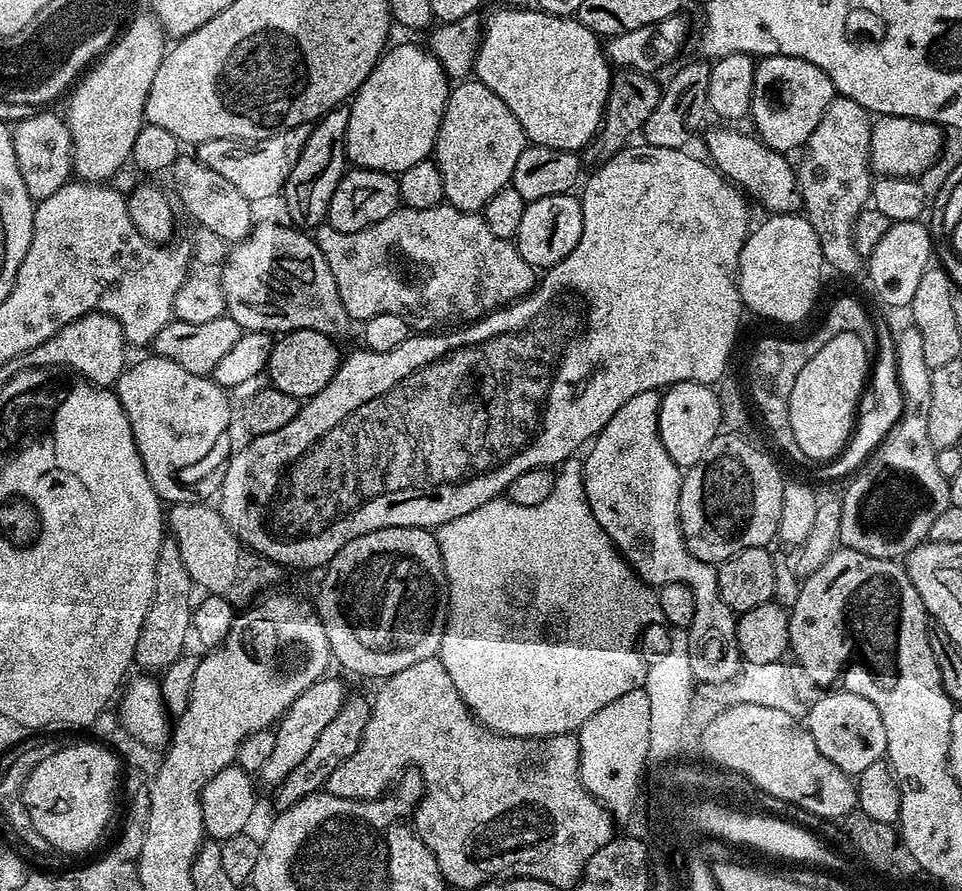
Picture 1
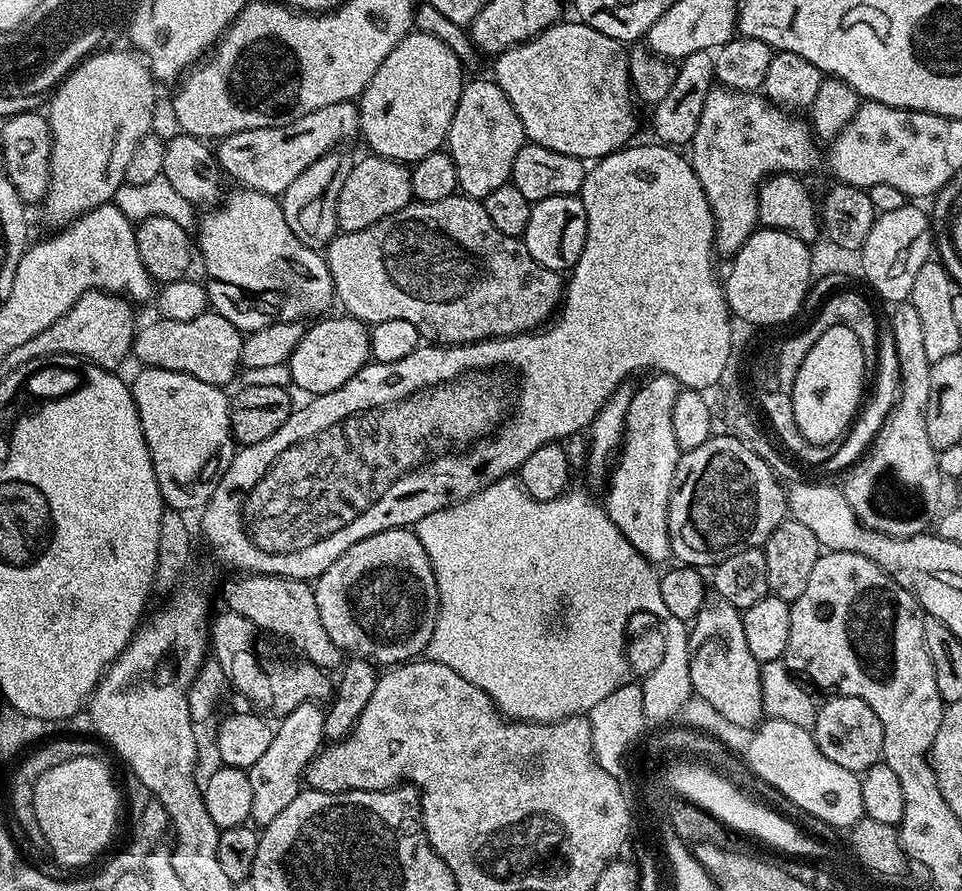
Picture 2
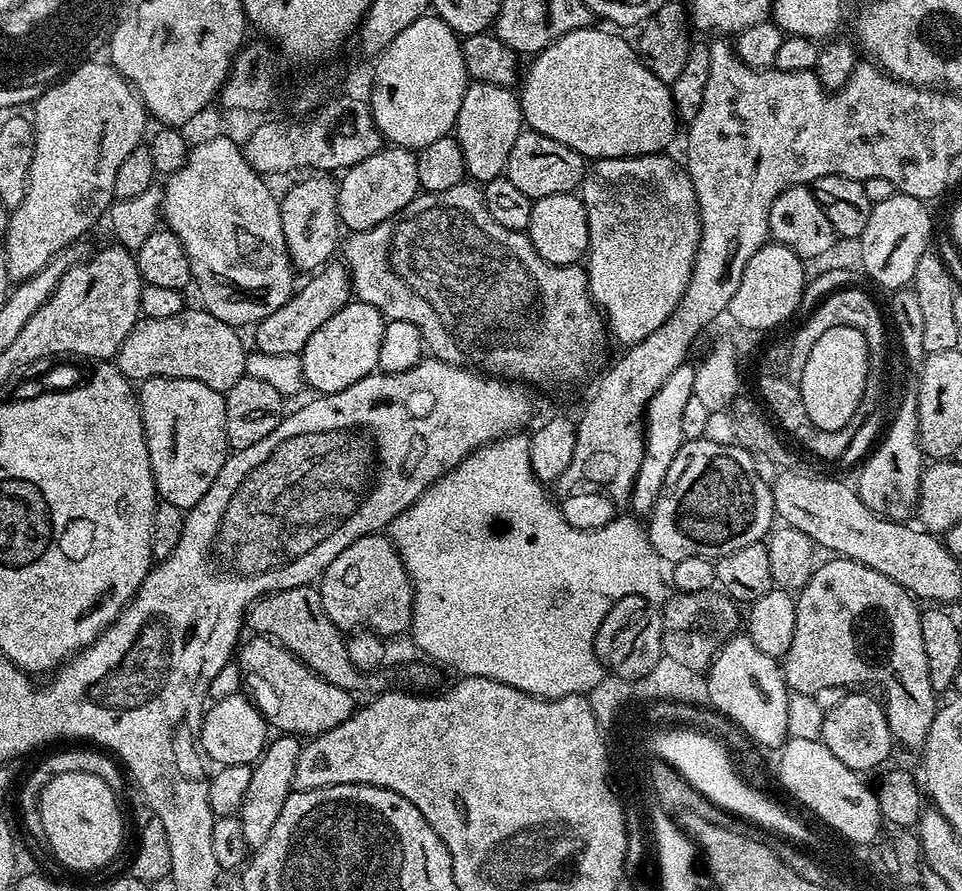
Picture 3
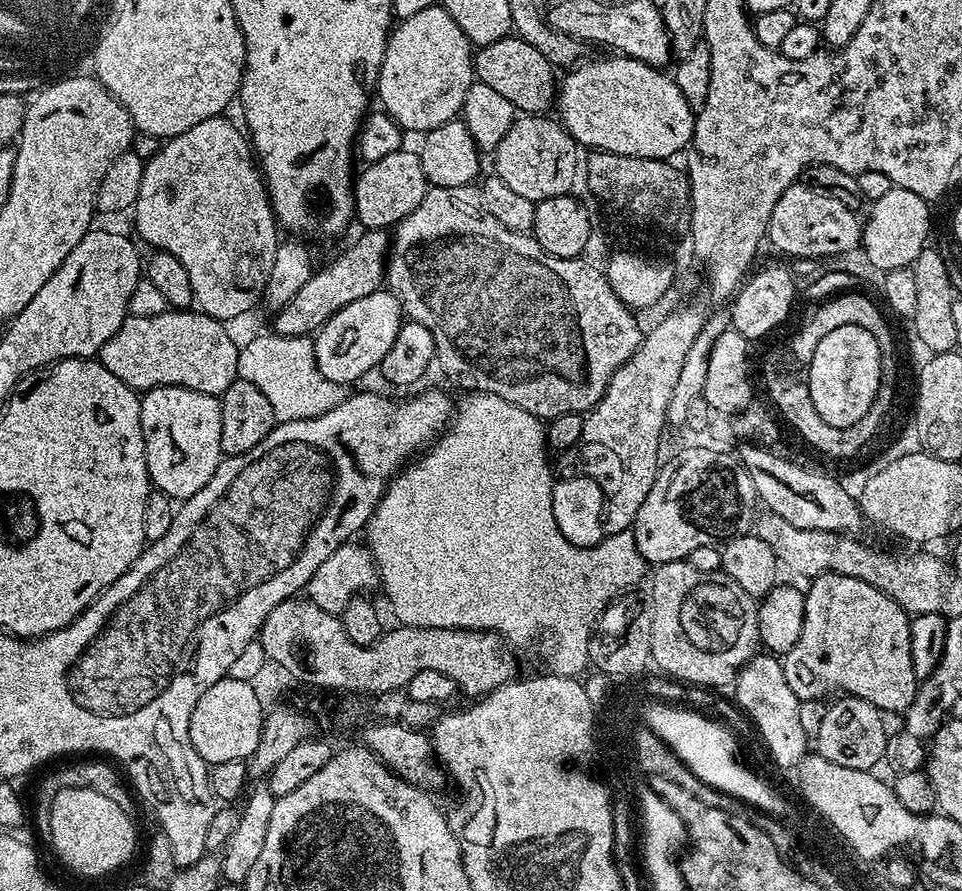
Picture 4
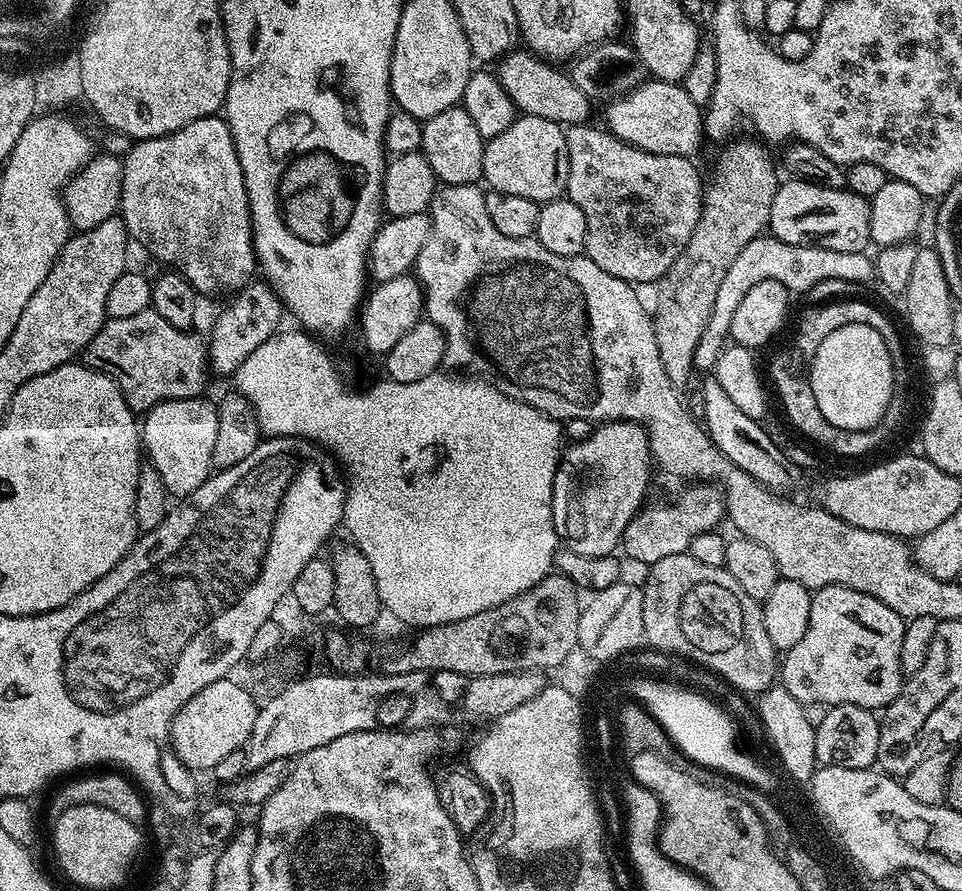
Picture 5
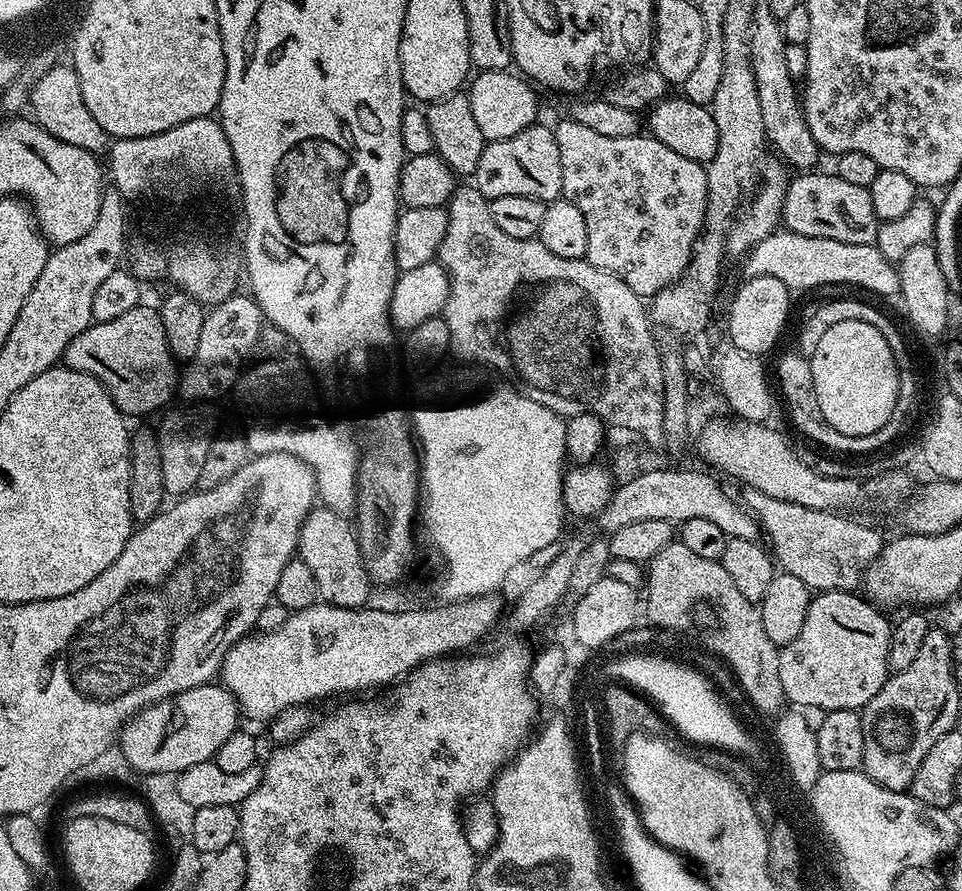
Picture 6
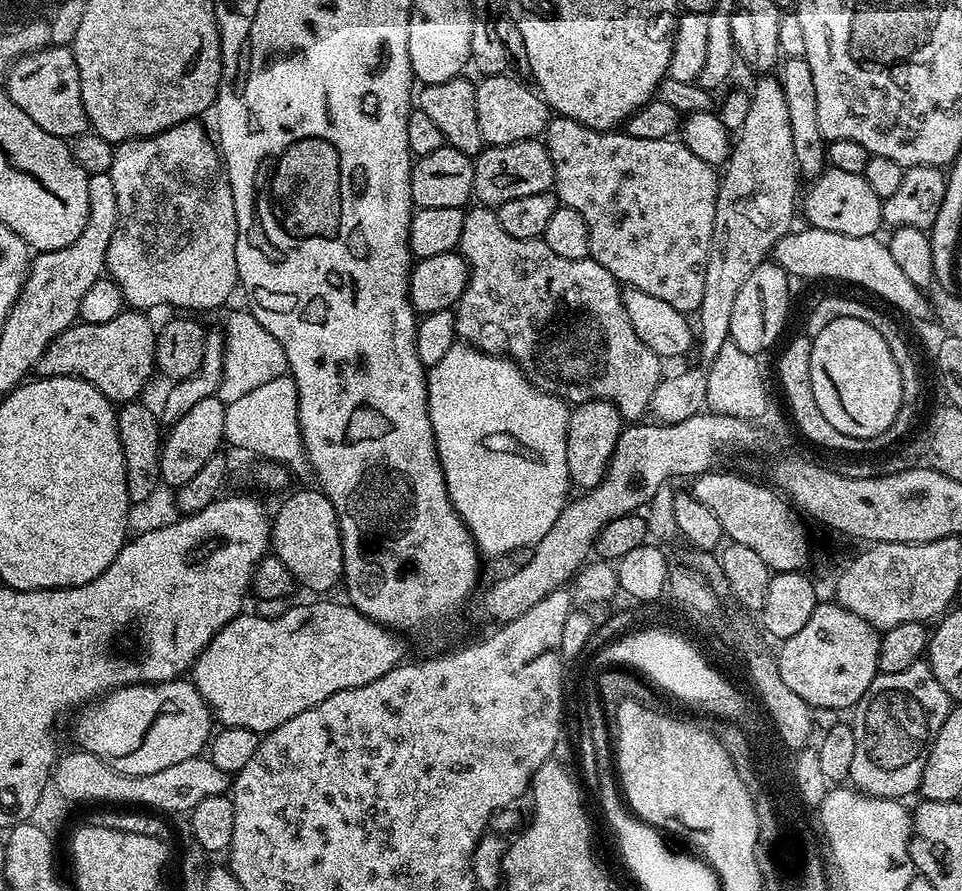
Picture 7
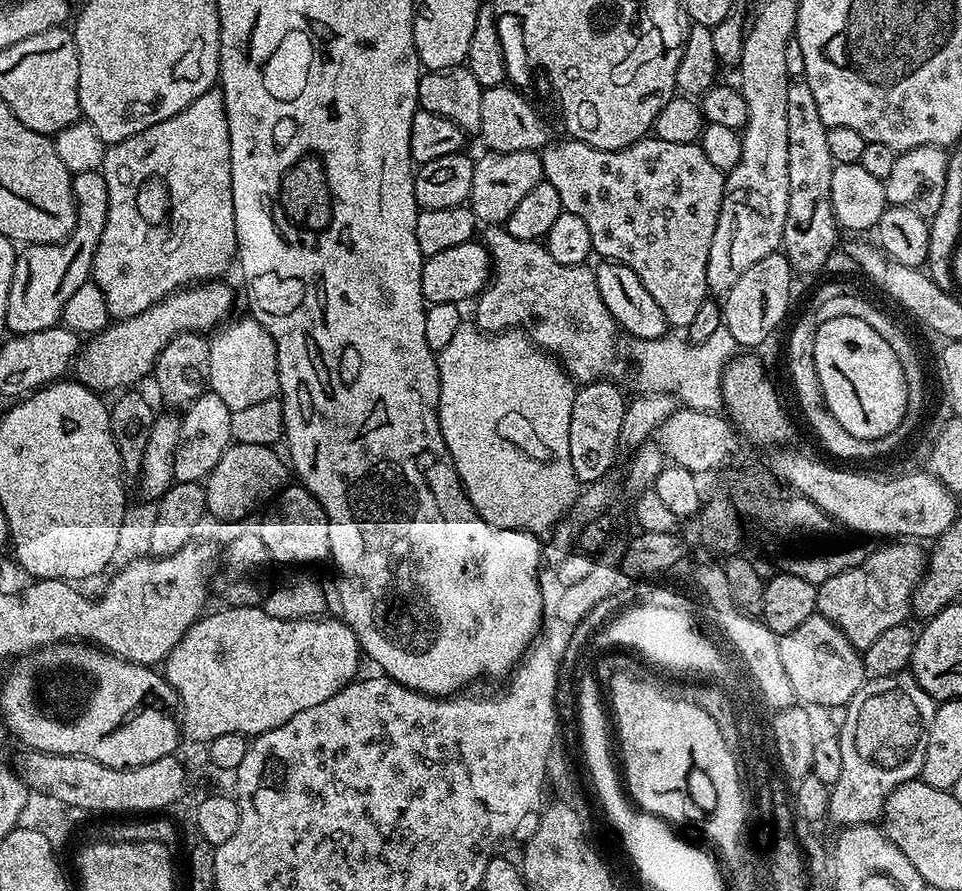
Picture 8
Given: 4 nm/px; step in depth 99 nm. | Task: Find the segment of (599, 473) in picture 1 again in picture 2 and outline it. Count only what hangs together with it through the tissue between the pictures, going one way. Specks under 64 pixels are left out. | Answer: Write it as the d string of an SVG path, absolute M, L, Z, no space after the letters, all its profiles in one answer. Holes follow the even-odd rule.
M656 374L651 377L645 388L637 387L632 393L630 410L626 410L626 422L624 423L624 443L614 461L614 467L610 472L608 484L608 497L602 504L603 511L626 534L630 546L638 550L638 554L653 565L660 566L664 559L672 556L670 546L670 530L668 529L668 507L670 506L670 494L676 467L680 461L682 450L678 446L678 438L674 438L674 402L682 390L682 385L673 376ZM715 594L705 598L702 610L694 621L694 647L691 649L689 668L696 696L709 703L719 719L738 728L751 729L761 723L765 715L761 663L754 658L754 654L750 654L750 646L746 646L741 609L726 602L726 598Z

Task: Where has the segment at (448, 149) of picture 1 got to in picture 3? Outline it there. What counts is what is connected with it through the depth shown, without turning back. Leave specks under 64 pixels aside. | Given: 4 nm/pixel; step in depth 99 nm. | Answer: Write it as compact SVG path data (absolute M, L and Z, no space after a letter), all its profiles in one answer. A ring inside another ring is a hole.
M469 83L466 94L462 98L462 106L458 106L454 129L458 146L462 146L465 173L476 182L487 182L505 175L514 138L518 138L524 127L520 101L512 88Z

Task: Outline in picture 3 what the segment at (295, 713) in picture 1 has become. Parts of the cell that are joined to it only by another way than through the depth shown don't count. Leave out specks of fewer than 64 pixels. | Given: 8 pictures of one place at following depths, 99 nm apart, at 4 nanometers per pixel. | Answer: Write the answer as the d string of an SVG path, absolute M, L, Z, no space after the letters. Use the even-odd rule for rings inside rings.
M291 734L277 735L265 747L260 759L252 765L250 787L246 789L246 798L242 800L238 813L249 849L260 848L266 842L266 838L270 838L270 829L274 826L274 821L278 819L278 814L282 814L286 798L292 795L292 783L301 747L301 741L297 737Z

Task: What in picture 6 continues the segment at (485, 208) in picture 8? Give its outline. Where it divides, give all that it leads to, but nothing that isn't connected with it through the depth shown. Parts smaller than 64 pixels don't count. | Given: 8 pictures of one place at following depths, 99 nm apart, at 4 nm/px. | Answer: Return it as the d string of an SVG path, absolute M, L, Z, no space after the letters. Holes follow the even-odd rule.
M537 122L522 130L522 134L514 134L514 138L487 141L482 158L478 158L474 187L487 200L509 194L522 194L522 198L538 198L545 202L561 199L562 158L558 154L555 131L543 122Z

